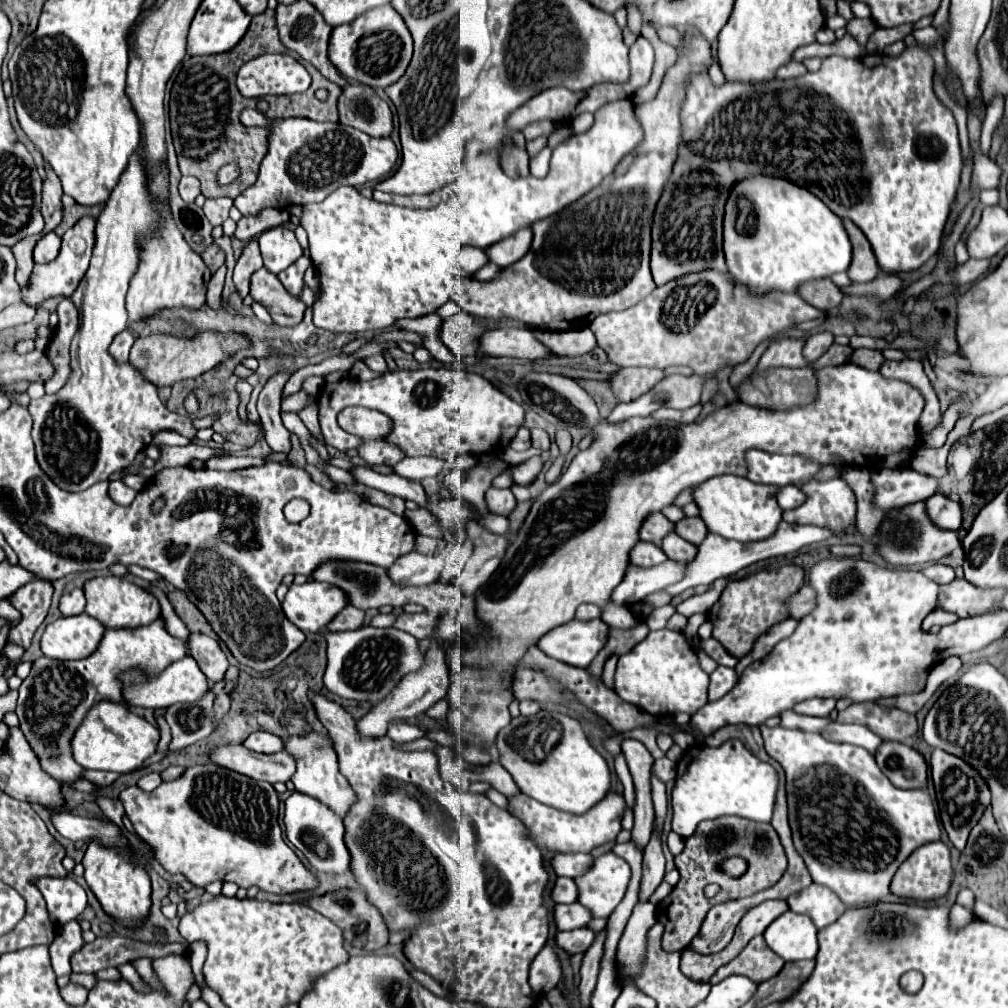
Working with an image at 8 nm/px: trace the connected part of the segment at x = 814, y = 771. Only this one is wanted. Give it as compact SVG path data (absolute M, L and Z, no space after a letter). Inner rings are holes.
M761 726L767 754L785 770L785 790L789 808L789 826L793 846L805 860L813 882L829 886L845 906L867 906L883 902L891 892L889 884L907 856L927 844L941 839L941 827L927 790L895 788L879 770L873 754L859 746L829 742L819 734L787 730L781 726Z

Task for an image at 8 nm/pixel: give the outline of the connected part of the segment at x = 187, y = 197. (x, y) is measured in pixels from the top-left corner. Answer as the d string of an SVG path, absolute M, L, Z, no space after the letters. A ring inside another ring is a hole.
M183 176L181 182L179 182L179 194L185 202L193 202L201 190L199 190L199 180L197 178L191 178L191 176Z

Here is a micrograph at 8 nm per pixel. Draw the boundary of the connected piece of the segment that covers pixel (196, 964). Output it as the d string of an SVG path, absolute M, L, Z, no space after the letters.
M197 941L193 942L189 946L189 956L191 957L191 967L200 986L207 986L202 974L203 964L207 956L207 946L204 942Z

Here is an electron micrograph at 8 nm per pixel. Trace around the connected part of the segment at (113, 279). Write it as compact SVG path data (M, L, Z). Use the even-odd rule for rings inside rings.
M133 154L127 170L123 172L119 184L111 192L99 220L95 226L95 246L89 270L79 282L77 290L69 296L79 314L79 330L71 342L71 376L67 384L57 394L45 394L39 400L31 400L27 410L33 416L33 442L37 462L43 472L63 490L67 492L83 492L91 488L95 482L107 480L113 472L123 470L133 464L135 456L145 450L153 436L161 430L173 430L187 438L195 438L195 428L187 416L179 416L165 408L165 404L157 396L157 388L145 380L145 376L131 362L115 362L109 354L109 344L115 334L127 328L127 310L125 310L125 294L129 288L129 280L137 270L139 252L137 240L139 236L151 232L157 222L157 212L153 210L153 200L147 190L147 174L143 168L143 160L139 154Z

